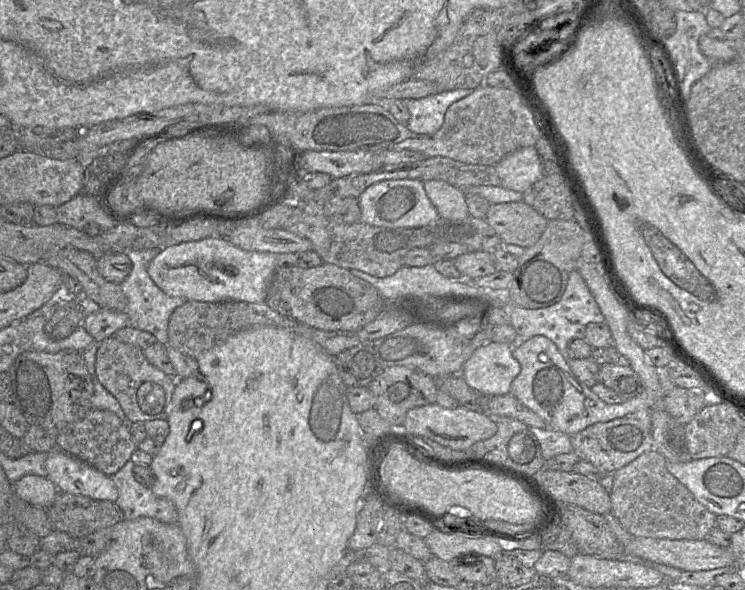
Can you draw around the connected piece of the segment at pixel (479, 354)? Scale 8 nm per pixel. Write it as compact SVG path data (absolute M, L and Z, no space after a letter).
M488 341L477 348L464 363L461 376L473 390L482 396L499 396L510 393L511 383L520 373L520 363L512 354L512 345L503 342Z

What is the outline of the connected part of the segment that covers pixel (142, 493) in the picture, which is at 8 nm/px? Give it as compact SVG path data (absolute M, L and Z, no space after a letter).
M128 462L110 476L118 489L115 503L124 514L125 520L150 517L166 524L177 524L178 511L172 501L154 495L152 490L137 482L133 476L135 464Z

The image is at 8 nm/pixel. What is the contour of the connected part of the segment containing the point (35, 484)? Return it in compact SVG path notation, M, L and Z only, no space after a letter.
M26 475L12 484L13 495L21 501L33 506L48 509L54 504L59 491L47 478L36 475Z

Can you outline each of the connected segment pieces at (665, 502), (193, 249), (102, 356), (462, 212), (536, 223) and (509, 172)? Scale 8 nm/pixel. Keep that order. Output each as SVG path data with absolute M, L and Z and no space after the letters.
M655 449L642 453L635 460L613 472L610 493L611 513L633 537L675 540L702 540L716 526L716 516L674 477L666 467L667 460Z
M208 237L169 246L155 256L147 271L154 283L167 295L201 302L265 302L277 269L276 255L246 251L226 238Z
M114 337L99 343L95 372L101 385L119 402L128 424L166 419L176 379L152 365L141 348L123 343Z
M425 180L423 186L440 217L463 220L470 215L466 196L459 188L443 180Z
M524 201L492 204L485 220L496 231L502 244L530 247L534 245L547 226L548 220Z
M535 146L519 148L495 165L503 188L524 193L545 174Z

